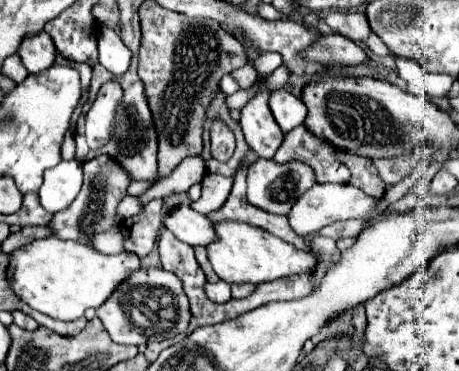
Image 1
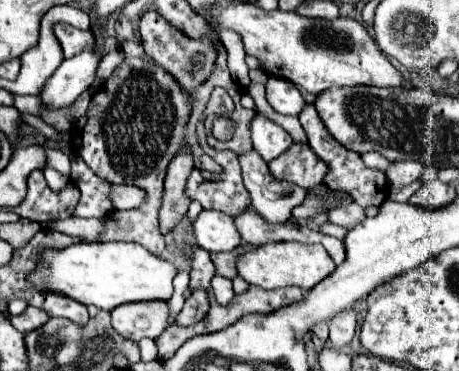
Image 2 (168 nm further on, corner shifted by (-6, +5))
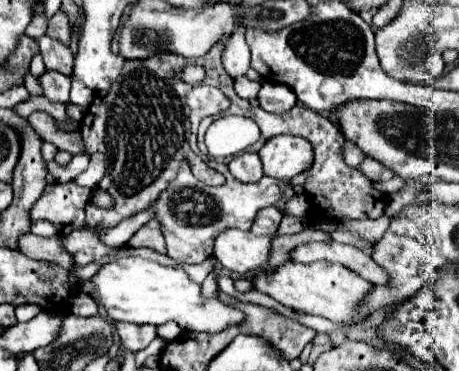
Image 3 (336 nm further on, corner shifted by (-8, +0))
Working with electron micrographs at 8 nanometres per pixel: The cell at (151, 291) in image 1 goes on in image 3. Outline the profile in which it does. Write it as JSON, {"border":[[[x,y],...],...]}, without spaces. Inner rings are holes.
{"border":[[[118,323],[116,329],[118,329],[118,335],[122,339],[122,345],[132,353],[146,349],[150,345],[150,341],[156,337],[156,327],[148,327],[148,325]]]}

